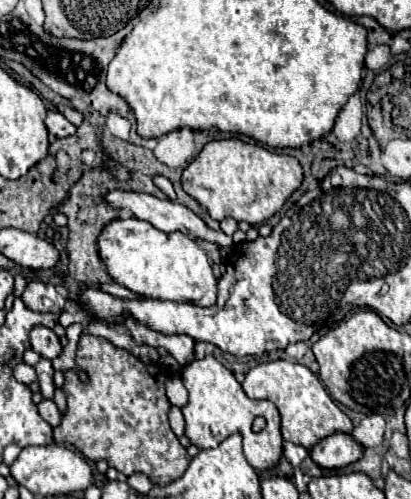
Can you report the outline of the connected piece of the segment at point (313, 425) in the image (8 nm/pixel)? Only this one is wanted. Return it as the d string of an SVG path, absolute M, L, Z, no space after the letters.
M284 359L260 363L246 373L242 387L250 399L272 401L278 407L280 417L282 417L282 437L286 441L306 447L308 451L320 439L324 439L336 431L344 431L344 433L352 431L352 421L326 393L318 375L300 363L292 363L292 361L284 361Z

